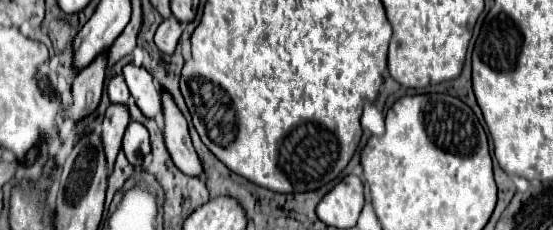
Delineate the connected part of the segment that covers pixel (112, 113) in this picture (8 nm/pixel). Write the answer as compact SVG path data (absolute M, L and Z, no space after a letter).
M111 104L107 108L105 118L103 118L101 138L103 138L103 148L105 148L105 154L107 154L109 170L113 170L117 152L121 150L123 132L125 132L125 128L127 128L129 122L131 122L131 116L129 116L127 104Z

